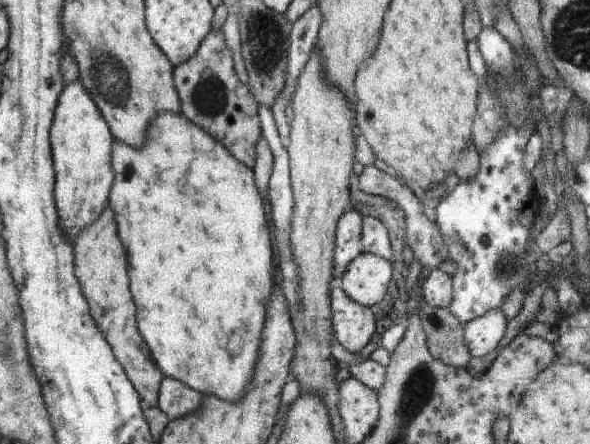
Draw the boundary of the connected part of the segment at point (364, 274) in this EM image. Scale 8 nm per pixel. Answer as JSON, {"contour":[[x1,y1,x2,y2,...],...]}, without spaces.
{"contour":[[360,253,339,278,338,285,353,301,371,307,385,297,392,281,393,265,385,258]]}

